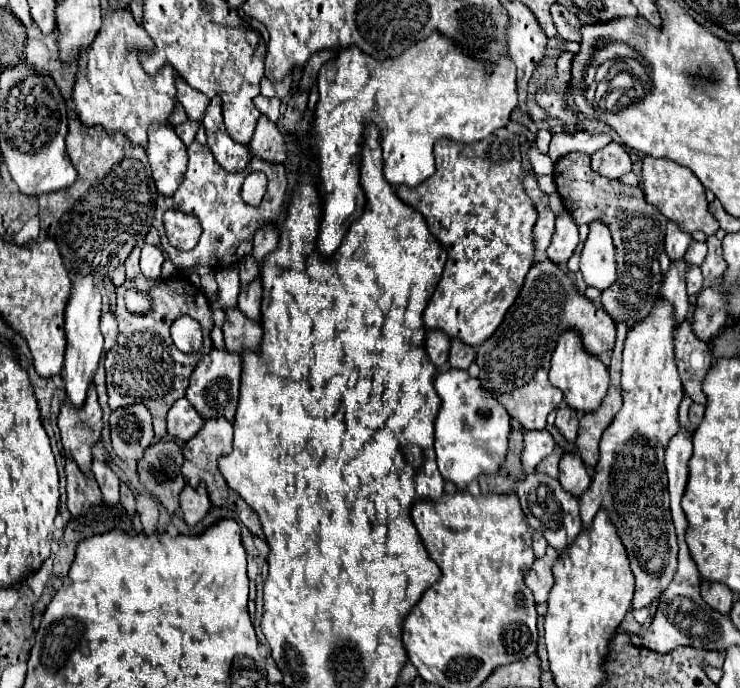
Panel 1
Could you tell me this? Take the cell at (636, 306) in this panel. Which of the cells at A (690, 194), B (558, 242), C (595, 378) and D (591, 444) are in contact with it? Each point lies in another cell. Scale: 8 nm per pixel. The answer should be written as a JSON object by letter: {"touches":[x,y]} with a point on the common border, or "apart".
{"A":{"touches":[654,206]},"B":{"touches":[572,217]},"C":"apart","D":{"touches":[624,324]}}

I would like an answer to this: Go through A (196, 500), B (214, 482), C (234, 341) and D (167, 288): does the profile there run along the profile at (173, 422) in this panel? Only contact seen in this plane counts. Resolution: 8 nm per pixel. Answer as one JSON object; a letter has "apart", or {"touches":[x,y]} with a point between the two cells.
{"A":"apart","B":{"touches":[196,432]},"C":"apart","D":{"touches":[166,415]}}

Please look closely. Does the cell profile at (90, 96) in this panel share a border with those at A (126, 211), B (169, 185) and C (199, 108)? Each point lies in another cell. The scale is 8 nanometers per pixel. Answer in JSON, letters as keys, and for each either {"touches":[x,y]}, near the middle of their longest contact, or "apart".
{"A":{"touches":[109,132]},"B":{"touches":[149,128]},"C":{"touches":[176,89]}}

